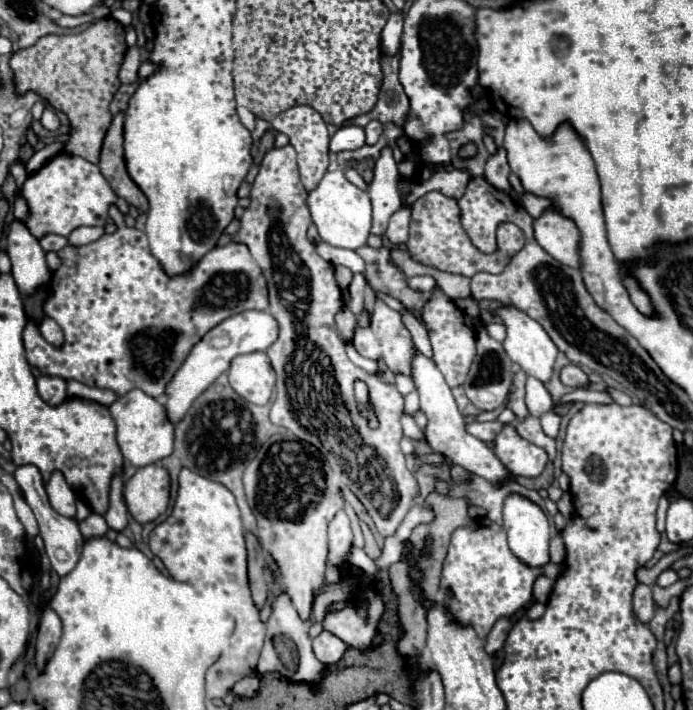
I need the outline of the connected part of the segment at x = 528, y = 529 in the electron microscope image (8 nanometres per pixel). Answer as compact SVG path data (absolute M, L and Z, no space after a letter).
M513 493L505 499L503 527L513 555L529 567L549 563L549 521L541 507Z

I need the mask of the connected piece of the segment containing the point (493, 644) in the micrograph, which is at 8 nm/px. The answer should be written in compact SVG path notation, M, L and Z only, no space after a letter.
M499 619L499 621L493 625L491 633L489 633L487 639L485 639L485 653L487 653L489 657L493 657L493 655L503 647L509 629L511 629L511 621L509 621L509 619Z

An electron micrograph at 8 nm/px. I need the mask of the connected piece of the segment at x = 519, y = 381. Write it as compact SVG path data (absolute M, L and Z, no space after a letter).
M517 373L515 375L515 385L513 385L513 391L509 393L509 403L507 407L515 413L515 421L523 421L527 415L529 415L529 409L525 405L525 373Z

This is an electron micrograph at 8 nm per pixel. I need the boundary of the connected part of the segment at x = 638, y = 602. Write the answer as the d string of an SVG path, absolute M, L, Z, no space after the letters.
M639 583L633 593L633 611L641 623L649 623L655 615L655 601L651 595L651 587Z

